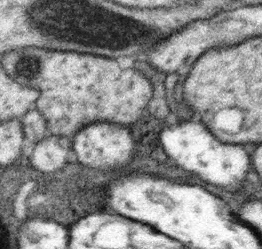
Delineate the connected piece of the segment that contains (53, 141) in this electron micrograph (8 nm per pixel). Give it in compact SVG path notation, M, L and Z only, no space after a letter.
M49 135L34 144L31 165L41 173L55 173L73 159L72 138L63 135Z

